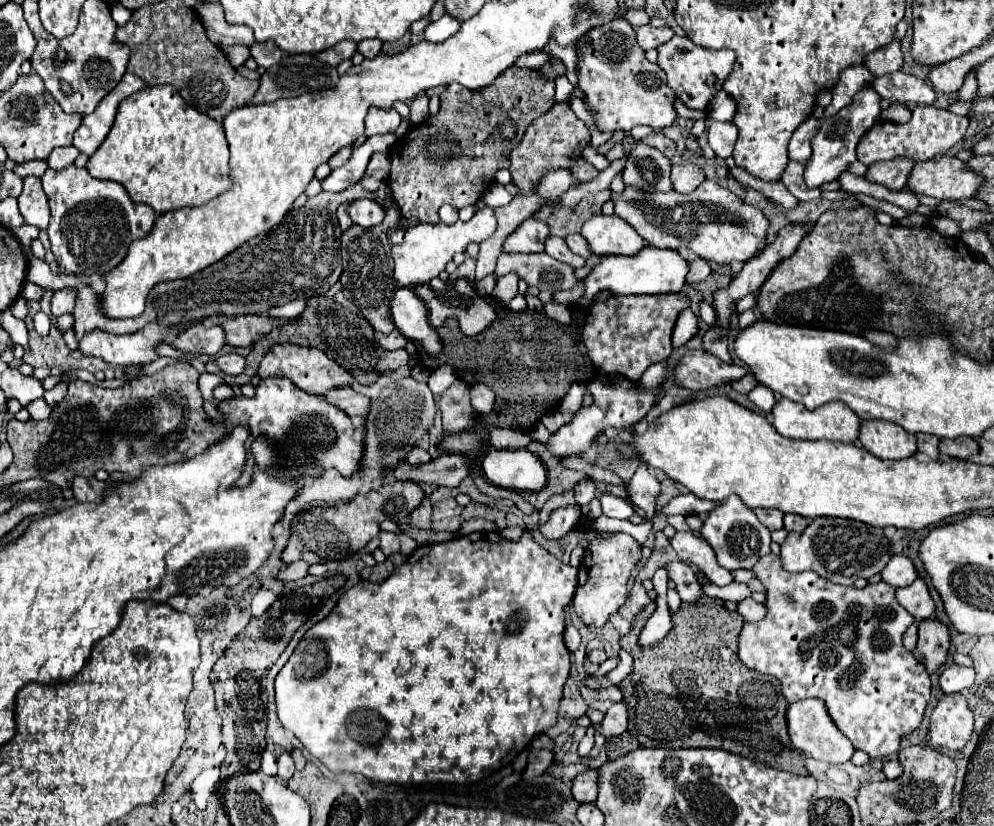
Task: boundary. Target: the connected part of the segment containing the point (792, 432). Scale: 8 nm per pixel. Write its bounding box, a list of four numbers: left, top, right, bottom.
[772,399,860,443]

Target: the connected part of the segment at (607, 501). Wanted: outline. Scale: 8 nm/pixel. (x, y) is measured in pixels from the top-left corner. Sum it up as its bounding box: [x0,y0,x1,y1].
[600,493,636,519]

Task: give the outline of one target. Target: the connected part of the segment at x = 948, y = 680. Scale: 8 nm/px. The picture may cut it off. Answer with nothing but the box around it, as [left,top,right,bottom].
[940,665,974,693]

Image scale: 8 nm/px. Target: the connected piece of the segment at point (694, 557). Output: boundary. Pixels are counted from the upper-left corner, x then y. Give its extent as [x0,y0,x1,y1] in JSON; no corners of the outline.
[670,531,732,585]

